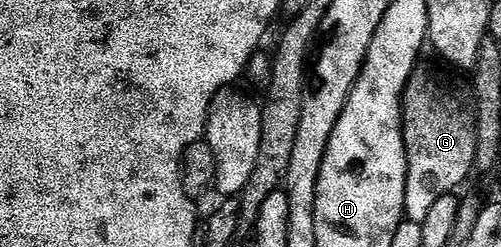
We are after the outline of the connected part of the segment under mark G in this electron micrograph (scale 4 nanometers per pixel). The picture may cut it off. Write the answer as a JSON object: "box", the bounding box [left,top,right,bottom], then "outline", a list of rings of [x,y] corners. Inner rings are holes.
{"box":[404,73,477,223],"outline":[[[415,73],[406,84],[404,96],[406,141],[406,214],[412,223],[422,223],[440,197],[457,192],[458,186],[475,170],[477,133],[475,116],[465,111],[440,84]]]}

